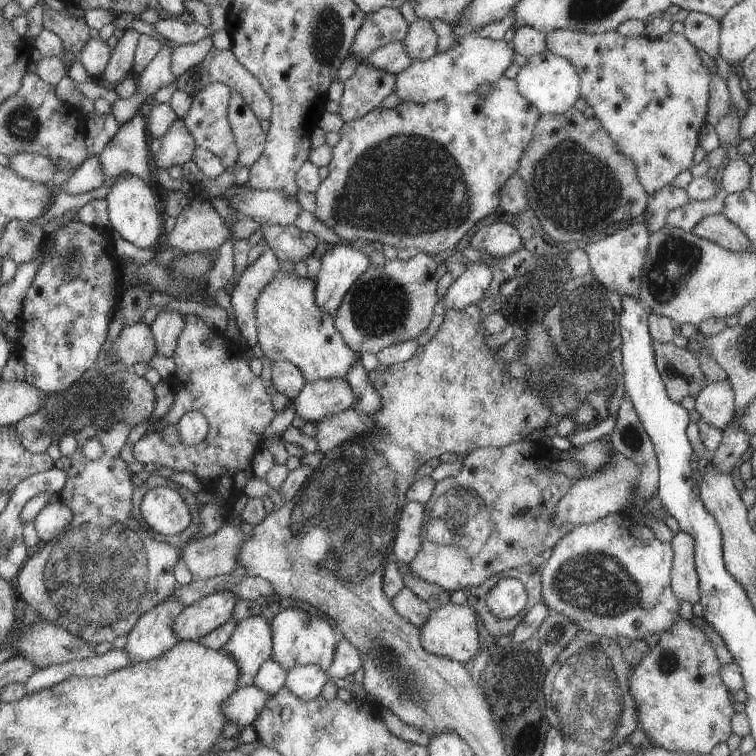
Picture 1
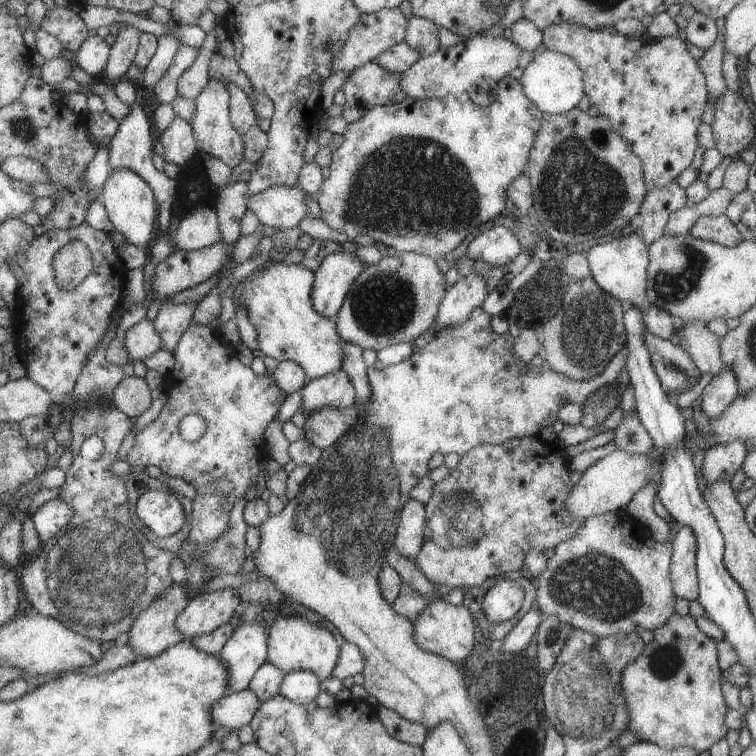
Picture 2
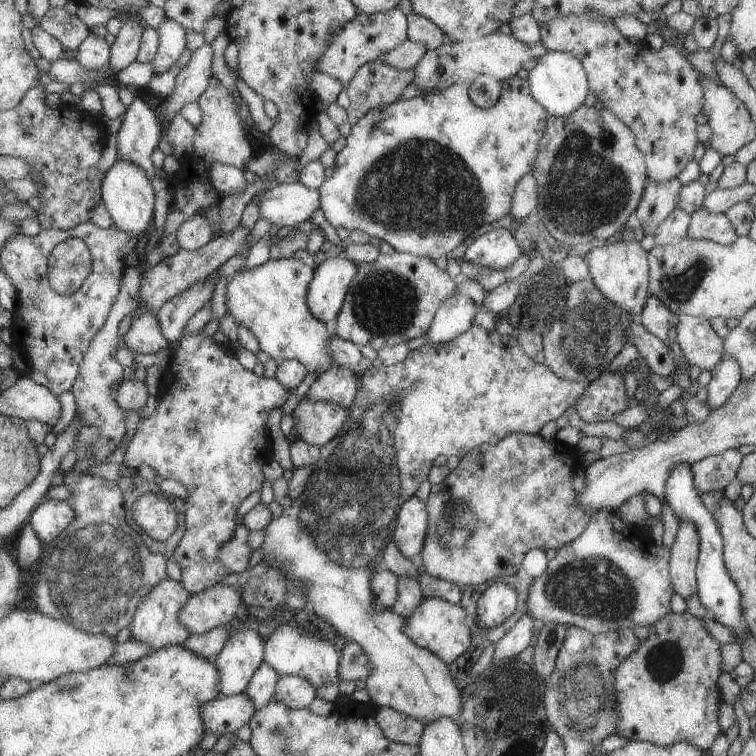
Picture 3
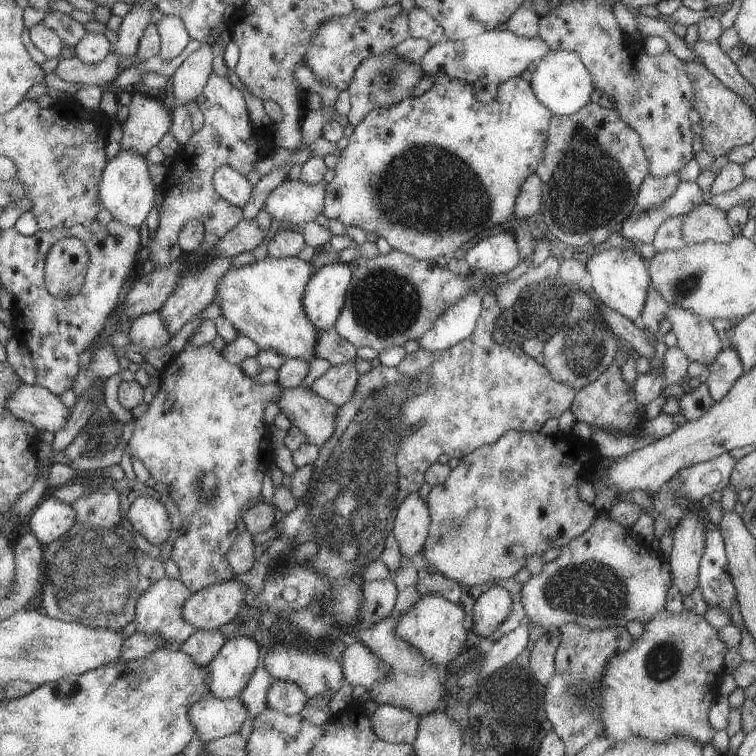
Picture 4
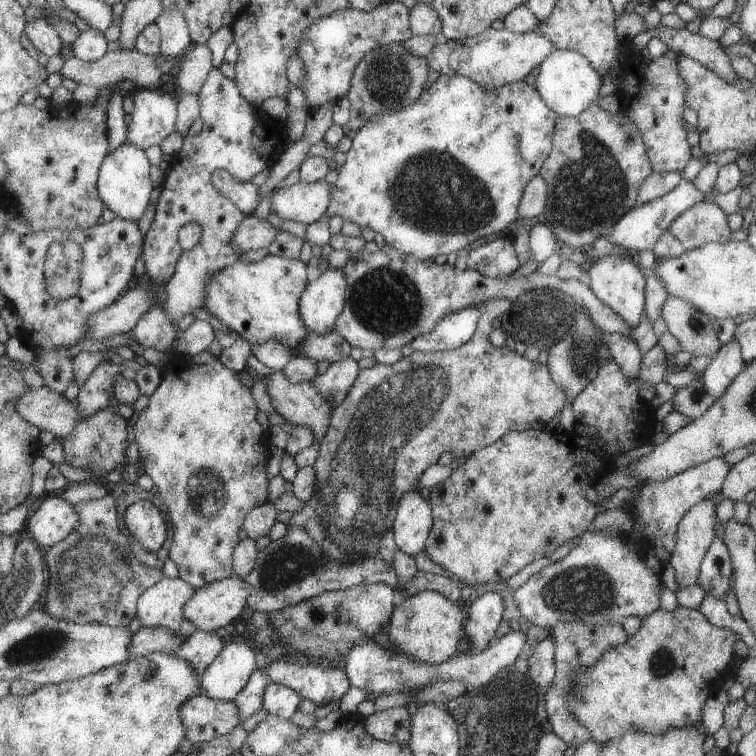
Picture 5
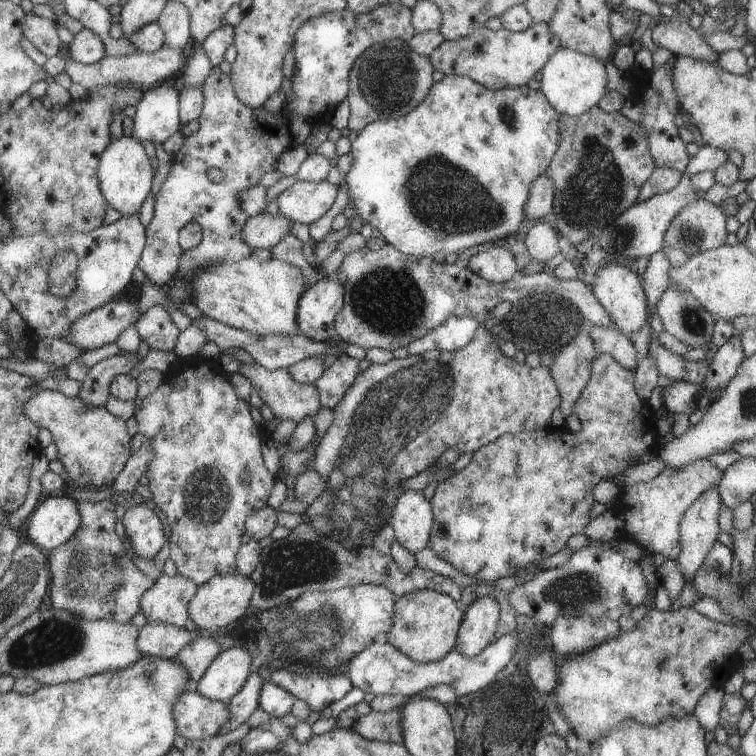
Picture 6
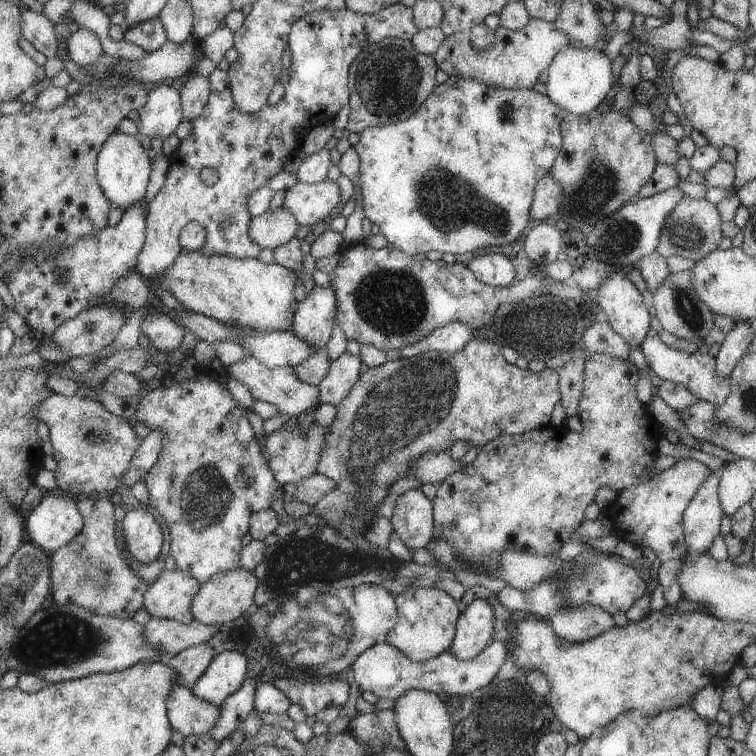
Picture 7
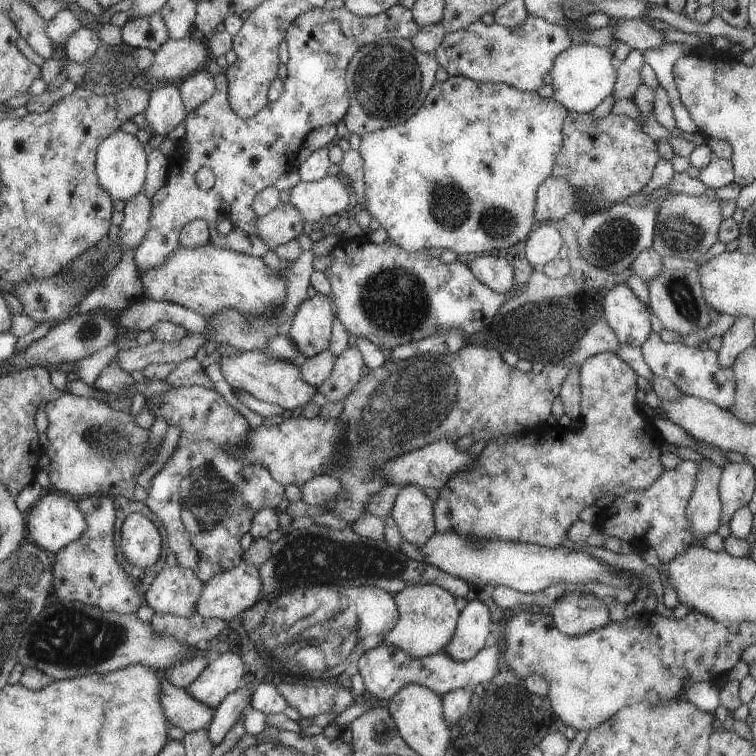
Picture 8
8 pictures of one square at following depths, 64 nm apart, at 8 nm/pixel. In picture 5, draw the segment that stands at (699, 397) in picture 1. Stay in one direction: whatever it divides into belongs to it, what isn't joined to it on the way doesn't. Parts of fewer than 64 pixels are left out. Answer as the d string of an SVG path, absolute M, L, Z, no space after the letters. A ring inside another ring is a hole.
M732 339L716 351L700 375L705 391L713 401L719 399L744 368L745 363L740 356L739 344Z

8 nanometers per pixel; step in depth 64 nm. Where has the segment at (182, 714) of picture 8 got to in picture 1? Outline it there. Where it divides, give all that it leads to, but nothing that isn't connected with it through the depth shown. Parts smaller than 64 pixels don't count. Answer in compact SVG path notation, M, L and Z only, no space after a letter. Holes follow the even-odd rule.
M238 686L233 694L222 703L223 716L227 722L235 724L237 728L243 729L247 724L252 724L255 717L266 706L269 695L258 686Z

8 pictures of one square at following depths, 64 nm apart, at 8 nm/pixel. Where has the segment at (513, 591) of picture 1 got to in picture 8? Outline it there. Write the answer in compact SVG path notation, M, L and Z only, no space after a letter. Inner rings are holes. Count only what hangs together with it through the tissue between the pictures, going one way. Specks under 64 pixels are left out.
M475 599L469 601L459 611L458 629L449 644L445 645L443 652L453 660L466 661L485 647L485 640L489 634L490 609L486 603Z

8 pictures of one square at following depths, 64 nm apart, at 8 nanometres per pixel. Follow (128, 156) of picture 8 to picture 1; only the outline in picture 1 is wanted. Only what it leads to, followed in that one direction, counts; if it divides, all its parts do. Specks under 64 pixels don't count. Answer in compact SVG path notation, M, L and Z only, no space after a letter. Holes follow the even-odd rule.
M127 174L127 178L119 178L109 192L103 196L107 204L107 214L110 222L110 230L115 230L123 240L127 240L137 248L157 249L157 242L161 232L161 214L157 210L157 200L153 196L153 190L138 176Z

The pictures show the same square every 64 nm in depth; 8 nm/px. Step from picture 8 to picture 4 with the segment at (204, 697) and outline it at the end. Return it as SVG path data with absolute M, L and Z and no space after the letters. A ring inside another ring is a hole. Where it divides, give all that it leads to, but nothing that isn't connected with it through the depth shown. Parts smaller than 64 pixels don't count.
M240 634L237 638L229 638L219 653L205 666L210 675L210 681L207 682L209 694L219 699L237 697L246 689L247 682L250 681L254 671L261 666L261 658L262 648L252 637Z

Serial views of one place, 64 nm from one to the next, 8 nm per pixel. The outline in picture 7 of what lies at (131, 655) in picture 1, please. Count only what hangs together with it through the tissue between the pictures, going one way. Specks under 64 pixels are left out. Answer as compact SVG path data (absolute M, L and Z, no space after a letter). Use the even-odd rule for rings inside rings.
M163 570L147 587L142 608L153 618L167 618L181 624L193 622L191 605L201 584L186 571Z

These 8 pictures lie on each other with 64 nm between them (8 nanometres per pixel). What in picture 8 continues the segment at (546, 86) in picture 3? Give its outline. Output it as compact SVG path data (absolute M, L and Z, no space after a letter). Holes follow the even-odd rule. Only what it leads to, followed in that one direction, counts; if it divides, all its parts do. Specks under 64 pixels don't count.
M590 43L572 44L569 49L562 50L555 57L554 66L550 70L551 99L561 103L568 112L577 114L589 113L591 110L609 96L613 82L615 82L615 70L609 64L609 52L607 46L595 46Z

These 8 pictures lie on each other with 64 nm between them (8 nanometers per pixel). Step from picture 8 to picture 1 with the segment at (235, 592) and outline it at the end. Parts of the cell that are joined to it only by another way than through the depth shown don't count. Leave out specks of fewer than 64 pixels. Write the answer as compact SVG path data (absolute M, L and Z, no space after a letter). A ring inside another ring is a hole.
M229 591L215 592L186 606L175 617L173 628L179 641L196 641L233 616L238 598Z

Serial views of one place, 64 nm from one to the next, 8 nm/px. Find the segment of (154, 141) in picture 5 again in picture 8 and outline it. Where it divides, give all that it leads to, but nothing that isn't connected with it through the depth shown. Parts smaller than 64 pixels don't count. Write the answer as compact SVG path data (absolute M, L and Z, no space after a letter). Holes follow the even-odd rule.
M162 84L149 91L149 95L149 104L143 110L147 131L166 136L186 117L181 91L173 85Z

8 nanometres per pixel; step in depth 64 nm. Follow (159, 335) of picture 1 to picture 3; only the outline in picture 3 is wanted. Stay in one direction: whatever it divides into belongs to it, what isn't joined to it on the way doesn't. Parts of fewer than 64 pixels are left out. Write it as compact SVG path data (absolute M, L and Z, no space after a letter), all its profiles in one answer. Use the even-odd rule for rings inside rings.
M213 275L192 283L156 310L157 324L168 342L178 342L187 320L212 298L216 280L219 280Z

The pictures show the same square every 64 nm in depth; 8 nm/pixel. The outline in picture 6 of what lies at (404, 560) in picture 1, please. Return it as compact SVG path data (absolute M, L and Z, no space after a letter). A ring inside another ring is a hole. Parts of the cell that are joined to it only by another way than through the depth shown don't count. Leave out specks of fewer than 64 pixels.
M413 490L403 491L395 504L393 514L389 521L389 525L394 533L394 540L399 542L399 545L403 546L404 550L409 550L413 555L415 552L419 552L423 548L428 547L427 536L430 536L430 531L432 530L431 522L434 522L434 518L431 518L431 510L432 507L421 496L421 493Z

